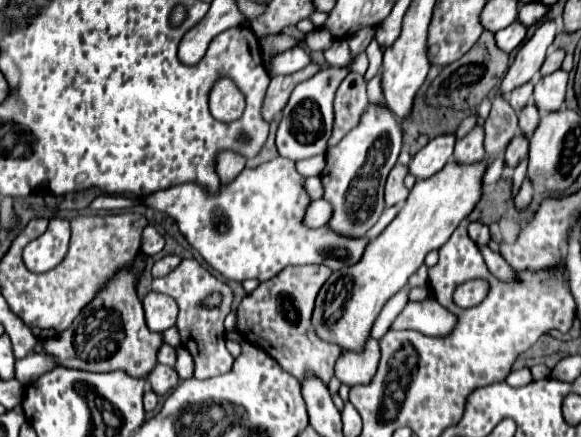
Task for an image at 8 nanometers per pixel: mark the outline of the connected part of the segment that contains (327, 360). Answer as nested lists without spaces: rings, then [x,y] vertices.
[[[289,266],[275,278],[261,282],[241,300],[237,308],[237,332],[253,346],[265,350],[285,372],[295,376],[299,382],[303,382],[303,378],[313,372],[317,378],[323,378],[323,382],[329,384],[333,378],[333,366],[341,356],[341,348],[319,340],[311,326],[315,296],[329,276],[331,270],[327,266]]]

